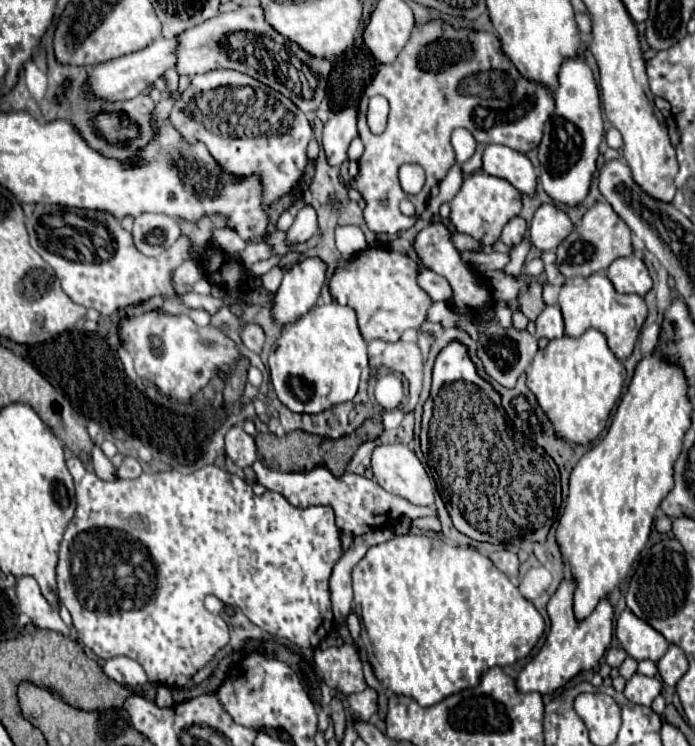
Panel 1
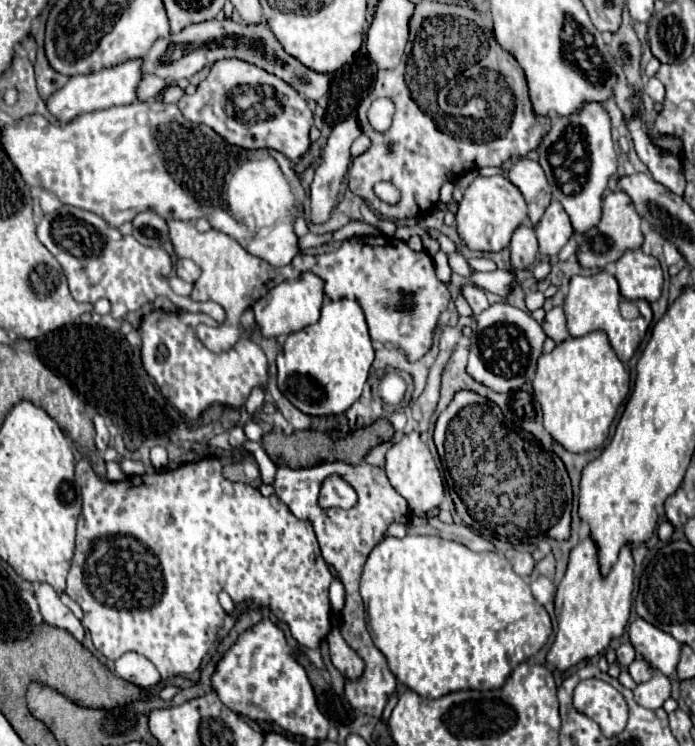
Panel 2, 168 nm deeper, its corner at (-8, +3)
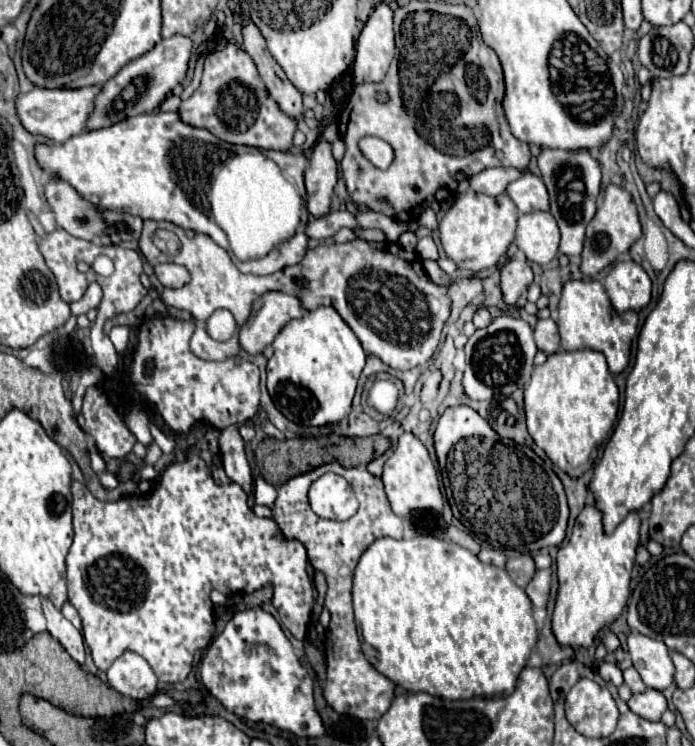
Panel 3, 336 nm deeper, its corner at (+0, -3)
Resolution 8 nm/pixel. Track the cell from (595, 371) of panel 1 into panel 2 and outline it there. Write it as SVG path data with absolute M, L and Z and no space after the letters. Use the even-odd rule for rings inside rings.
M592 332L582 338L568 338L550 354L542 354L532 386L548 434L568 452L582 454L606 442L616 412L630 392L630 376L612 350L608 336Z

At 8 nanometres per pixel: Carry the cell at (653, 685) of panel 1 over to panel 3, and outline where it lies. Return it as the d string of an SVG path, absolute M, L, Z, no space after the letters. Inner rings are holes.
M646 688L644 692L632 694L632 698L628 700L628 708L646 720L660 720L662 712L666 710L666 698L660 690Z

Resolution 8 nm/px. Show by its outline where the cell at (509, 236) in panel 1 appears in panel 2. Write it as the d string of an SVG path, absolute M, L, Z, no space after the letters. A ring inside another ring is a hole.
M520 226L510 242L510 264L514 270L530 270L538 256L538 240L532 228Z

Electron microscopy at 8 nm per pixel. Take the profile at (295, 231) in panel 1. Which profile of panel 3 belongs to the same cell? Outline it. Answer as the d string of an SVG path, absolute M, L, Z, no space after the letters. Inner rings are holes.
M318 142L312 156L310 166L304 174L306 180L306 208L312 216L326 216L330 210L330 198L338 180L338 162L332 156L330 142Z

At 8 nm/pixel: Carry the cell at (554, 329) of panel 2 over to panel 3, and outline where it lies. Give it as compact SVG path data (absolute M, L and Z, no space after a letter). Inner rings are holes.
M552 318L538 320L538 324L534 328L534 338L536 338L538 350L542 350L546 354L554 354L560 348L558 326L556 326L556 322Z

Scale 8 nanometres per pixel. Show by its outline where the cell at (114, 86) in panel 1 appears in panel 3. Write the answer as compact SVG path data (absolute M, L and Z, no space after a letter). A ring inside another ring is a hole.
M84 86L84 88L34 88L28 94L20 94L16 100L16 110L22 120L22 126L32 132L46 136L52 142L64 142L70 136L76 136L86 130L86 124L94 112L94 100L102 92L102 86Z

